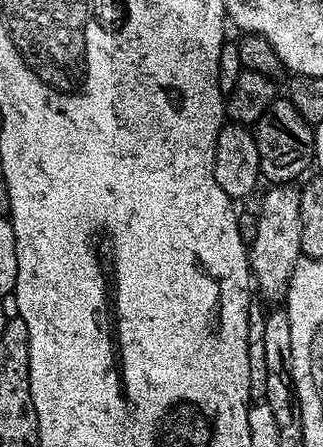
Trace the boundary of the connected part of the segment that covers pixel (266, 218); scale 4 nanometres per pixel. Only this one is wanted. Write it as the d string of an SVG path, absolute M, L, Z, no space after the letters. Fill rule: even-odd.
M275 184L259 206L255 235L249 238L249 261L254 285L268 303L279 304L287 297L287 285L296 262L301 257L301 204L299 190L291 184Z

